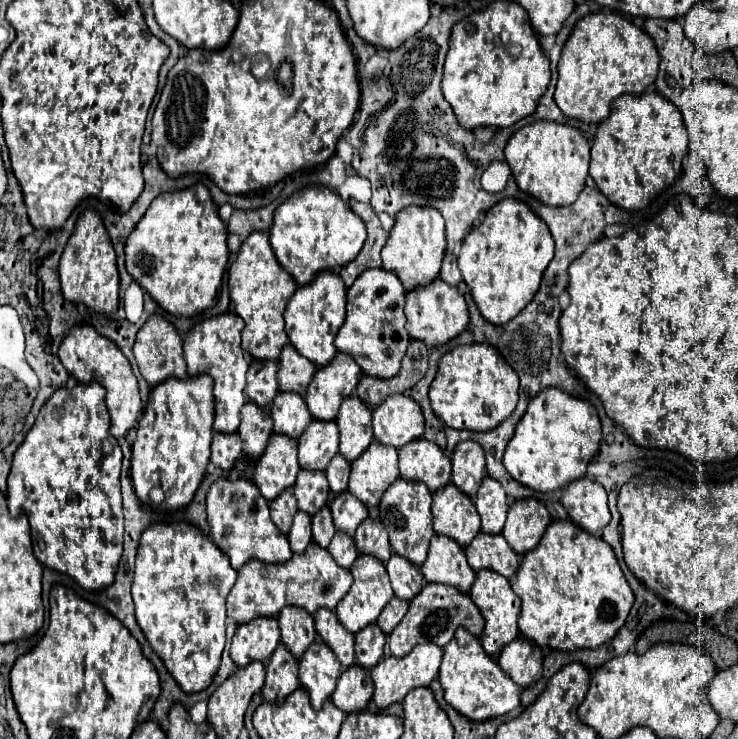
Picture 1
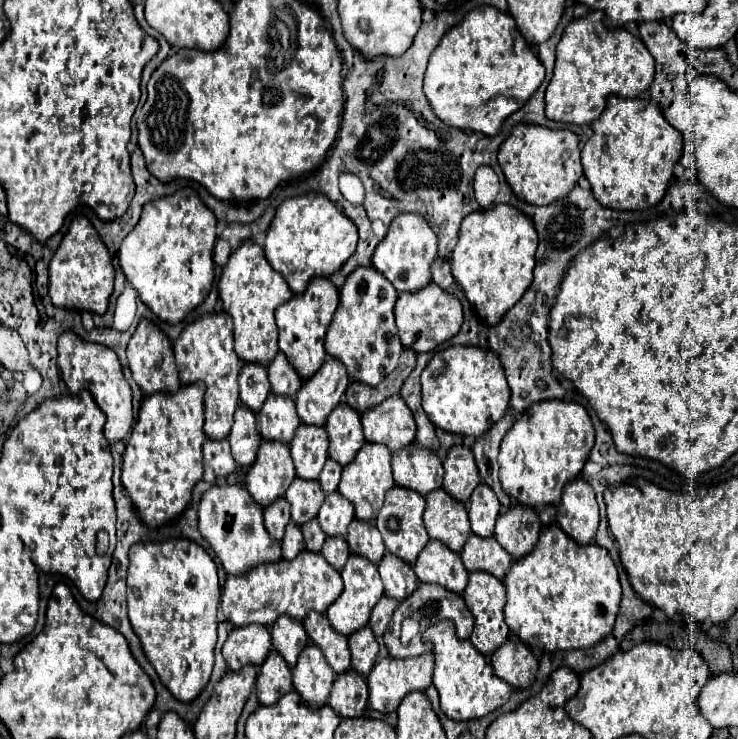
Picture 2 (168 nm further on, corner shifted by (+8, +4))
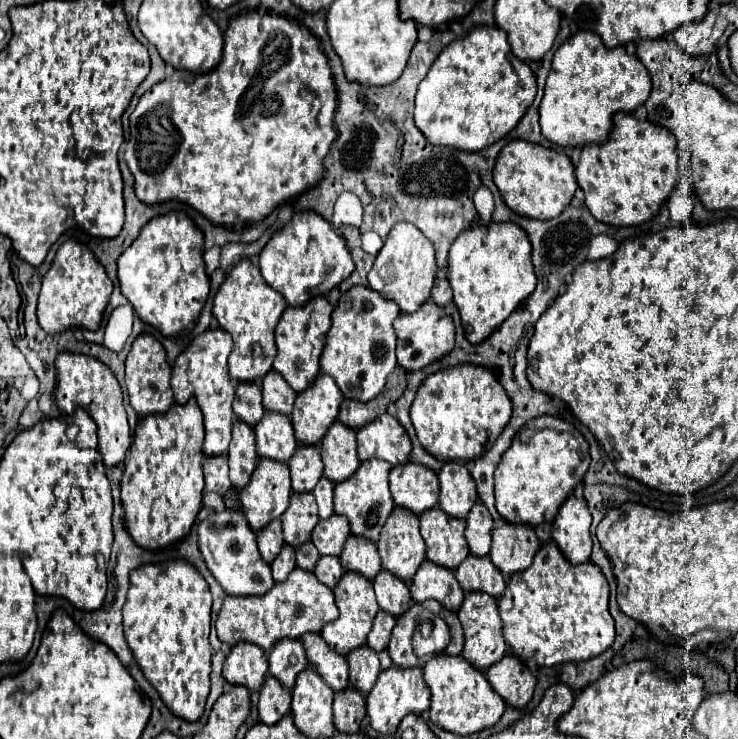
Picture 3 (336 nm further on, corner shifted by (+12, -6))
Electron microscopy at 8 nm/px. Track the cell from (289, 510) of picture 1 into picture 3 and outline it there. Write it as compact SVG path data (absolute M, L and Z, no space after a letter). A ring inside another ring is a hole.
M272 520L268 526L264 526L264 530L256 532L256 540L258 540L258 550L260 550L260 556L266 564L270 564L278 552L282 550L284 546L284 538L282 538L282 524L280 520Z

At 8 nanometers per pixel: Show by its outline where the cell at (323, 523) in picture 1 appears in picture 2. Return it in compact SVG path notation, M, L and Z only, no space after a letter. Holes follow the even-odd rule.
M312 518L308 524L304 524L304 526L300 526L300 528L302 528L302 534L304 534L306 550L310 550L310 552L320 552L320 548L322 548L322 544L324 544L326 536L324 536L324 532L322 532L318 520Z

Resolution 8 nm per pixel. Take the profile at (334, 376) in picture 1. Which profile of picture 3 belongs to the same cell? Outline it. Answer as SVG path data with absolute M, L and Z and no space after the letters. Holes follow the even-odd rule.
M320 374L306 390L296 396L294 412L290 416L296 440L300 444L316 446L326 434L328 426L338 418L338 408L344 396L332 376Z

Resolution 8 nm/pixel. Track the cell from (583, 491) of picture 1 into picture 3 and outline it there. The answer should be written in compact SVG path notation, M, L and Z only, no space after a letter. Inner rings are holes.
M574 494L568 496L566 502L560 506L556 520L552 522L552 540L572 564L590 560L590 524L592 516L584 498Z

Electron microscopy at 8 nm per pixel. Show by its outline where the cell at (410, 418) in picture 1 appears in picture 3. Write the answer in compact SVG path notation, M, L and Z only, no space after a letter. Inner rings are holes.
M382 414L374 422L358 430L360 460L380 458L392 466L398 466L410 460L410 450L412 450L412 444L406 430L390 414Z

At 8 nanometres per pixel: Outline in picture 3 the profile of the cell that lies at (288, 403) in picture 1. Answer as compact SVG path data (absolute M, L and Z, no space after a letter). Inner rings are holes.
M266 412L264 418L254 426L256 454L278 462L288 462L296 450L296 438L292 422L286 414Z

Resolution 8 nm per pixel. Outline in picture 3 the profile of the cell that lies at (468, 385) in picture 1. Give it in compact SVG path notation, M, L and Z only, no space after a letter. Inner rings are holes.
M460 364L430 374L410 408L416 436L438 460L474 460L488 452L512 416L512 402L496 376L480 366Z

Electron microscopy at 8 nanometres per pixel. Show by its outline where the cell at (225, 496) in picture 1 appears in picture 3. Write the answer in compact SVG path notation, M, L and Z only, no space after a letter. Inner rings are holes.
M224 510L210 514L198 526L198 548L206 562L206 568L218 580L230 596L262 596L274 586L270 566L260 558L256 536L250 530L246 518L238 510Z

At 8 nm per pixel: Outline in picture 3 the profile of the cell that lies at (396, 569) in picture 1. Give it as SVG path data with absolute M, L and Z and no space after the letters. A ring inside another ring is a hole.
M380 570L380 574L374 578L372 584L374 584L376 600L384 612L398 618L410 608L412 598L408 586L400 582L400 578L394 578L388 570Z

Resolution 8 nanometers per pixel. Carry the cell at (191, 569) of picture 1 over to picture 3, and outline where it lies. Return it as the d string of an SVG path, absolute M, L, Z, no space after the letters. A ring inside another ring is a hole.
M176 560L176 564L146 564L130 574L128 600L124 604L124 638L138 662L140 670L158 690L164 704L188 722L196 722L204 714L206 698L210 692L210 658L212 646L208 642L210 634L210 612L212 612L212 594L206 580L196 572L194 566L188 566L186 560Z

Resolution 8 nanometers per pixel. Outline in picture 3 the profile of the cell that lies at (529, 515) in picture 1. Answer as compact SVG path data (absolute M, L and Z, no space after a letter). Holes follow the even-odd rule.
M504 524L492 534L490 558L494 566L504 574L512 576L526 570L532 564L534 554L540 548L540 540L534 530L526 524Z

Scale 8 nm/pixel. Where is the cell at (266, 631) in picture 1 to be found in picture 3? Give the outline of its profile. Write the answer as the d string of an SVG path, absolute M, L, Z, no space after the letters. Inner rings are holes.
M244 642L230 650L224 662L222 676L230 684L238 684L238 686L248 688L250 692L258 692L260 686L264 684L266 670L268 670L266 652L260 650L258 646Z

